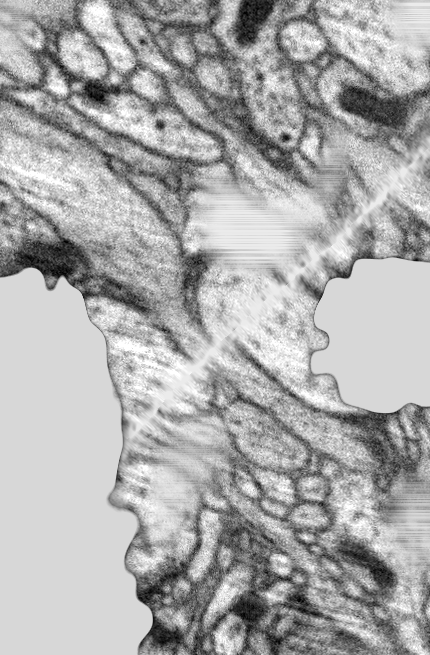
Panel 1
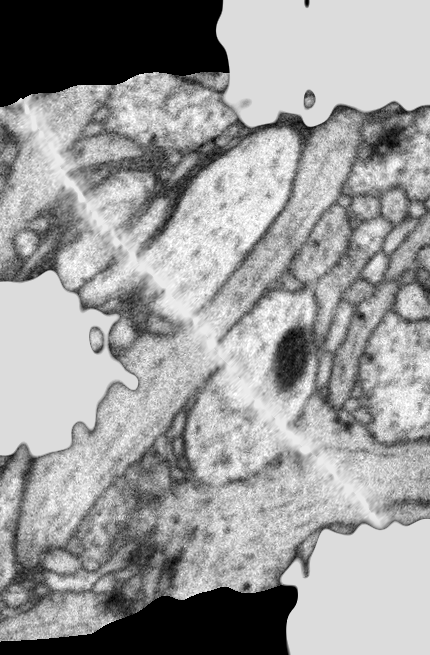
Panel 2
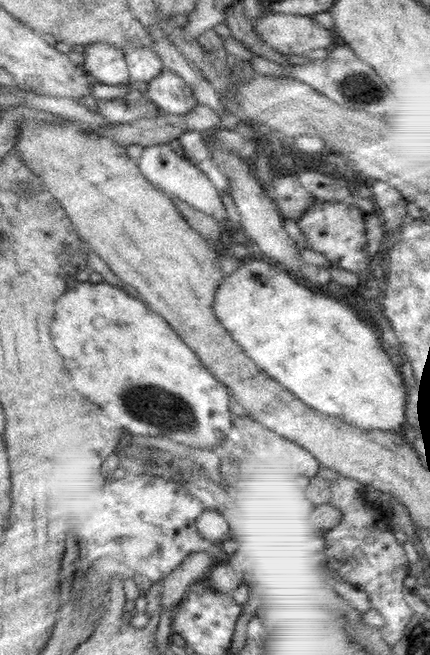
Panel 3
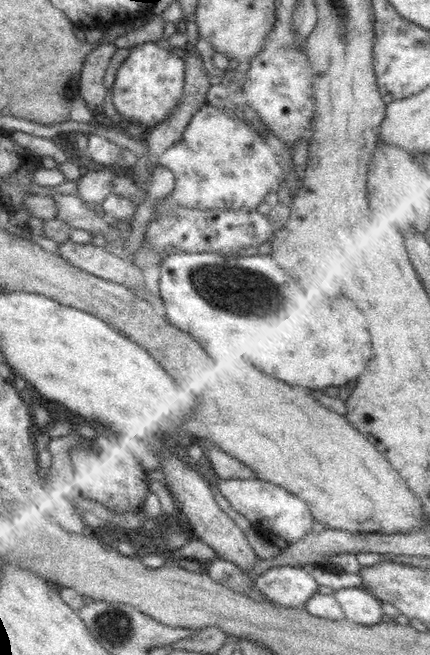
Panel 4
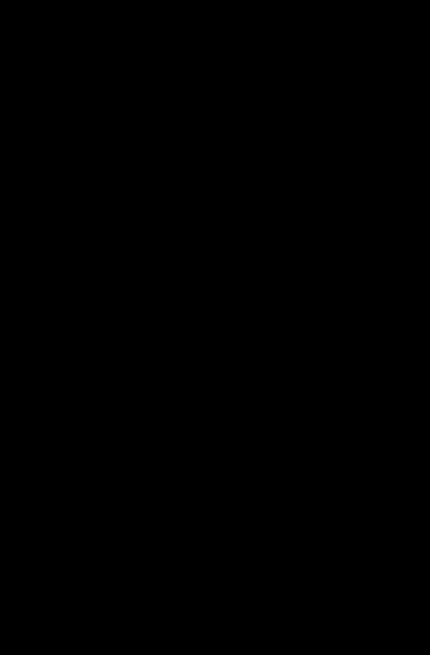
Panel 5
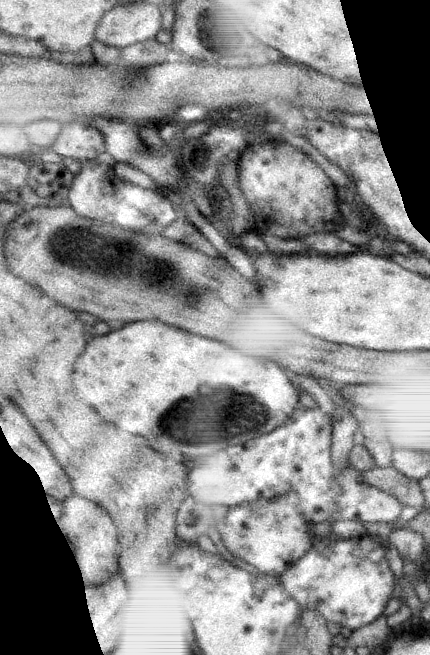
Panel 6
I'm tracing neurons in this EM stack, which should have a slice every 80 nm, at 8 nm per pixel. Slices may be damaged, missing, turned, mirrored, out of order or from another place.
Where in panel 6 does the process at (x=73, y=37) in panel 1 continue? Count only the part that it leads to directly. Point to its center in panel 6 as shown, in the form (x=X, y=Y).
(x=3, y=140)

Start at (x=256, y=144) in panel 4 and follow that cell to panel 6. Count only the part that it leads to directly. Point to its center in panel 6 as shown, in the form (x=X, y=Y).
(x=270, y=536)

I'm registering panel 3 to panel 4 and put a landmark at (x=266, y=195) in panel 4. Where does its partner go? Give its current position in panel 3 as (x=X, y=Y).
(x=114, y=492)

